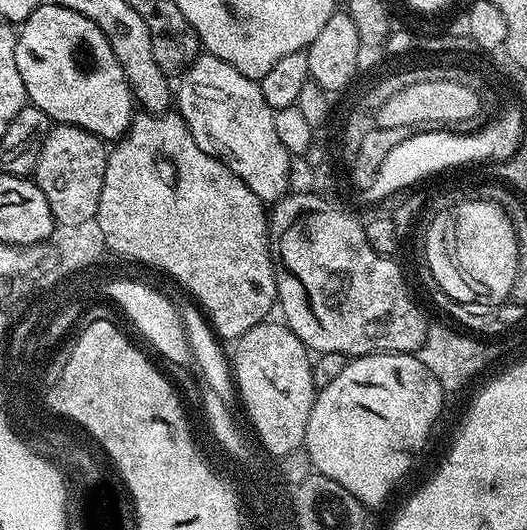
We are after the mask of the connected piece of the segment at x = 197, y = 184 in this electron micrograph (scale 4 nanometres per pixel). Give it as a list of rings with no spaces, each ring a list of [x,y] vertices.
[[[177,112],[165,114],[135,113],[133,122],[126,130],[126,135],[113,143],[112,149],[106,155],[104,168],[104,188],[100,192],[98,217],[105,231],[105,238],[109,240],[114,250],[132,254],[134,257],[146,259],[148,262],[157,263],[166,267],[171,273],[176,274],[185,283],[188,295],[200,307],[202,313],[209,321],[209,325],[219,339],[237,340],[256,324],[267,321],[271,317],[270,309],[275,309],[278,300],[276,276],[274,275],[274,254],[270,240],[270,219],[264,203],[257,198],[256,193],[233,171],[226,166],[220,158],[206,154],[196,146],[192,140],[192,133],[185,126],[184,120]]]

